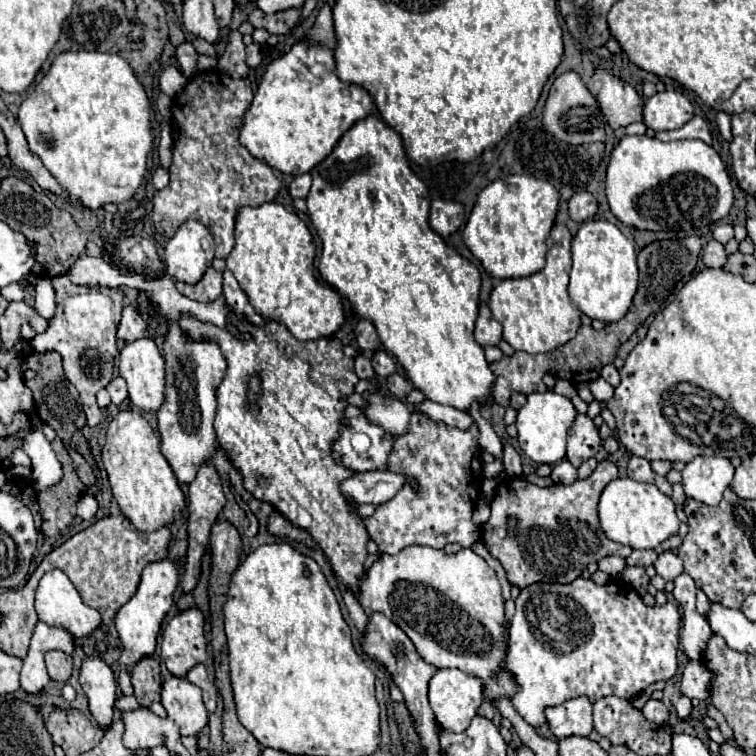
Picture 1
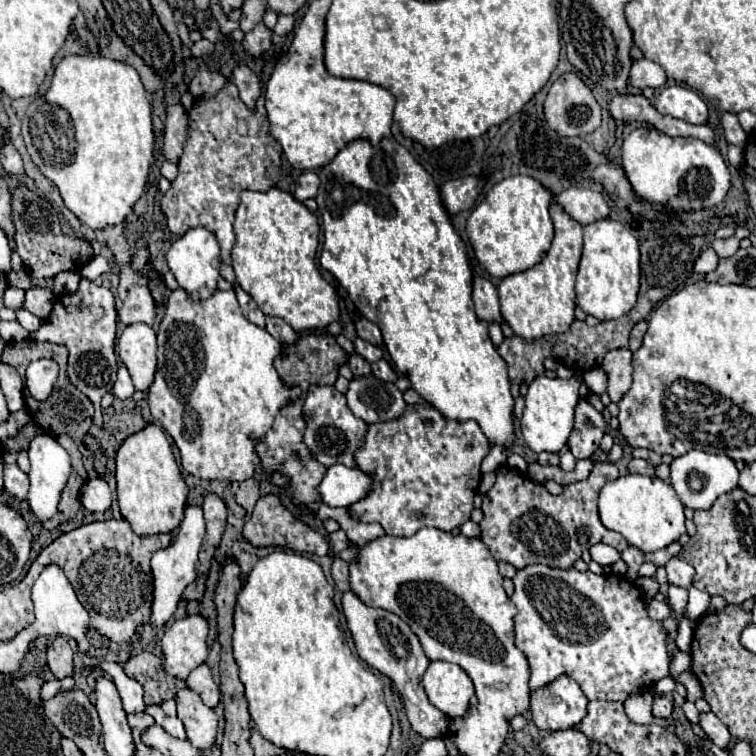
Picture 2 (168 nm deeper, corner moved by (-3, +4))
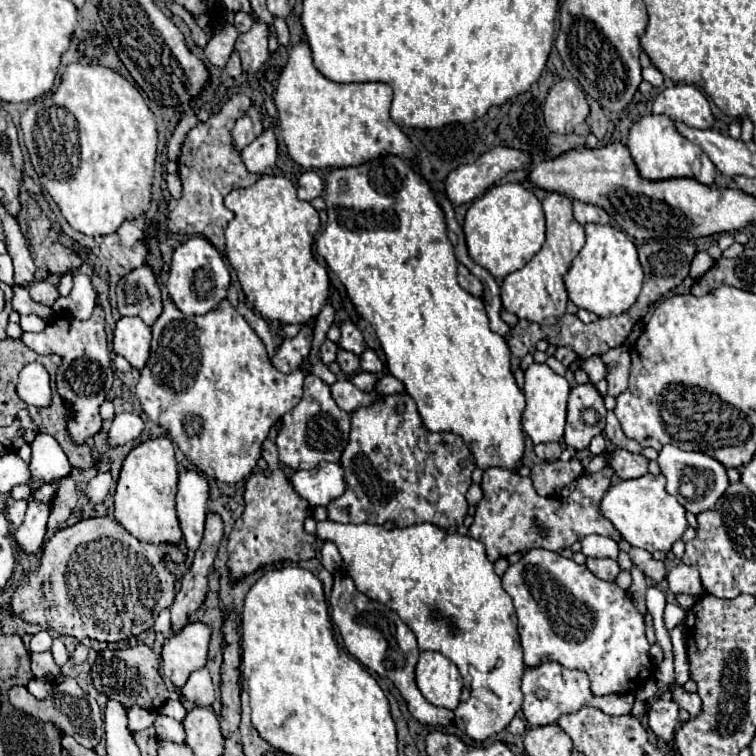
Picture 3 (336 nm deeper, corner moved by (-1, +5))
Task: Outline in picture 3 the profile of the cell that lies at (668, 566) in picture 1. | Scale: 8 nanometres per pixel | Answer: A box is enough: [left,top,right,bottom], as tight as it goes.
[668,563,702,595]

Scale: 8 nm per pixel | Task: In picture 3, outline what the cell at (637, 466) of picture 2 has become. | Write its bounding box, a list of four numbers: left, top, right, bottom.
[612,449,648,479]

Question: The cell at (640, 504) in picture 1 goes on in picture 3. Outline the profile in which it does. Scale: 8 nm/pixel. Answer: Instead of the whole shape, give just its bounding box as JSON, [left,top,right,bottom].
[600,473,688,553]

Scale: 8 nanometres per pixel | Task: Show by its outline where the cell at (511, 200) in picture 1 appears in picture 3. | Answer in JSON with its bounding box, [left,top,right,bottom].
[464,181,546,279]

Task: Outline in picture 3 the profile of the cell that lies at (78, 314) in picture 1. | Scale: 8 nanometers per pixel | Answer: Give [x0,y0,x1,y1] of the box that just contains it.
[22,305,114,445]

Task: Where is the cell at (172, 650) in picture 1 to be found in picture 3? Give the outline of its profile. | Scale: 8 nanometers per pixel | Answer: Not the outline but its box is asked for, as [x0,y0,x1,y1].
[162,623,210,687]

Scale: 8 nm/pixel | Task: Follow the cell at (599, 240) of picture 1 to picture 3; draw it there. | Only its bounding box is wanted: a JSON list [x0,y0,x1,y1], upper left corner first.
[564,223,644,317]

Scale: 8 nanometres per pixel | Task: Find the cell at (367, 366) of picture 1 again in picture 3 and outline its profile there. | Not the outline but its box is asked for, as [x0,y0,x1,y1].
[338,349,360,375]

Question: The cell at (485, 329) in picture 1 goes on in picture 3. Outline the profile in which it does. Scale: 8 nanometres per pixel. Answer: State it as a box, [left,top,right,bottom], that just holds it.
[458,265,484,297]

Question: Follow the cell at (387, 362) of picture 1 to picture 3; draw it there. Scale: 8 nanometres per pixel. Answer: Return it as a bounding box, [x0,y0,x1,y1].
[340,323,366,355]

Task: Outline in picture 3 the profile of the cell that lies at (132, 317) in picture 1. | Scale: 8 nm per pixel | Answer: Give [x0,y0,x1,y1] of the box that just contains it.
[118,265,162,325]

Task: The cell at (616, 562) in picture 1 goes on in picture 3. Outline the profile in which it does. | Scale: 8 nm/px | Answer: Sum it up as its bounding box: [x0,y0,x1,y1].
[582,535,618,559]

